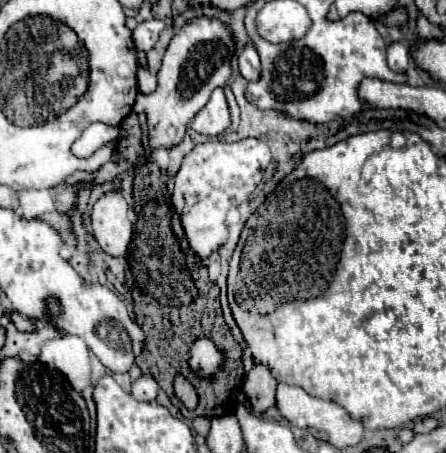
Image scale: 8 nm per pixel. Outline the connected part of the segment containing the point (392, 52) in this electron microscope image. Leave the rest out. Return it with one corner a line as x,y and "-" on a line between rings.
395,42
387,48
387,64
391,66
391,70
407,70
409,66
409,50
407,46

